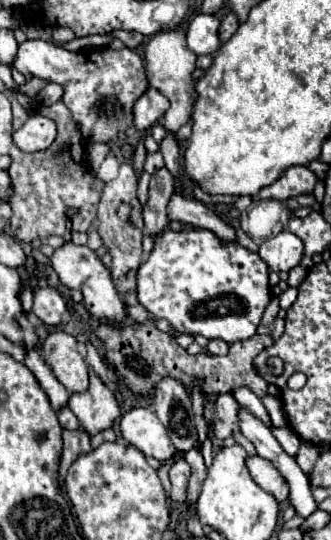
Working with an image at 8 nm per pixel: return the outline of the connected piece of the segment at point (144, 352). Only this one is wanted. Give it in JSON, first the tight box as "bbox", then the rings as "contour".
{"bbox":[96,297,278,397],"contour":[[[274,297],[262,317],[262,323],[256,331],[256,337],[246,339],[246,341],[236,341],[230,345],[228,355],[224,357],[214,357],[210,353],[198,353],[198,355],[190,355],[186,349],[182,349],[178,345],[178,341],[166,333],[154,327],[152,321],[142,323],[142,325],[122,325],[122,327],[112,327],[112,325],[100,325],[96,329],[96,335],[106,343],[106,351],[108,351],[108,359],[112,361],[114,369],[118,369],[124,377],[124,381],[128,383],[128,387],[140,395],[152,395],[152,387],[164,377],[164,375],[172,375],[174,379],[180,379],[186,387],[188,387],[188,379],[192,379],[192,375],[204,375],[204,383],[208,383],[208,397],[212,397],[214,393],[232,393],[236,387],[240,385],[248,385],[252,387],[252,391],[256,391],[258,397],[262,397],[266,393],[266,381],[254,371],[254,357],[270,347],[272,341],[272,329],[274,329],[274,319],[278,315],[278,297]]]}

